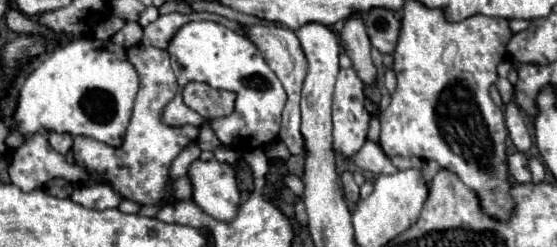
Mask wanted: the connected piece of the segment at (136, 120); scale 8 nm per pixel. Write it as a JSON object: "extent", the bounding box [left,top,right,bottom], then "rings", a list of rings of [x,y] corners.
{"extent":[73,44,199,206],"rings":[[[137,44],[127,50],[127,56],[129,56],[131,64],[137,68],[141,86],[139,86],[139,94],[135,98],[135,108],[133,108],[133,116],[127,126],[125,138],[123,138],[121,146],[115,148],[115,146],[99,142],[99,140],[93,140],[89,136],[75,136],[73,138],[75,162],[79,166],[83,166],[85,170],[93,172],[97,176],[97,180],[111,184],[113,190],[119,192],[123,198],[135,200],[141,206],[157,204],[161,200],[173,202],[171,190],[167,184],[169,166],[171,166],[173,158],[187,144],[197,140],[199,128],[195,128],[195,126],[173,128],[173,126],[163,124],[163,120],[161,120],[165,106],[173,100],[173,96],[179,90],[177,78],[169,64],[167,50]]]}

